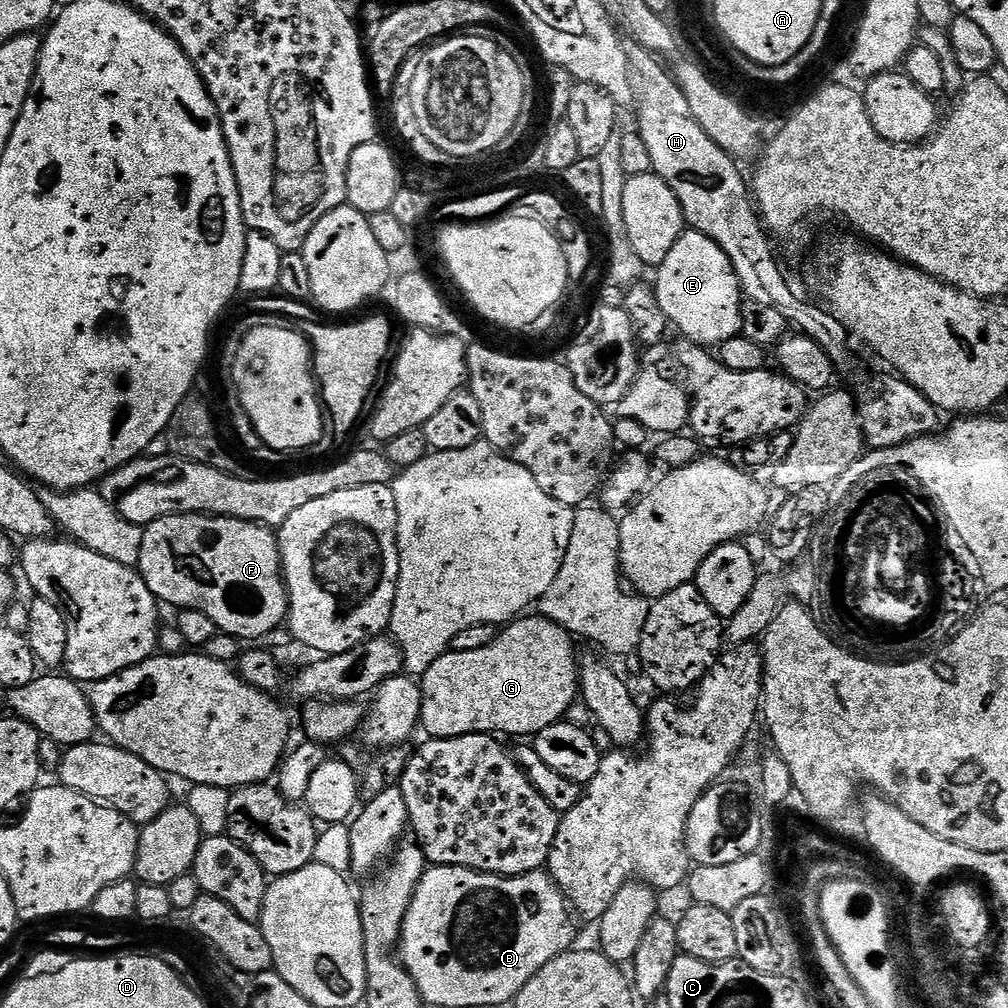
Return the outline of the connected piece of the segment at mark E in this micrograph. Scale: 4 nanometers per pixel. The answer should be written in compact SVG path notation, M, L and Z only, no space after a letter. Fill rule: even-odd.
M685 230L658 265L655 294L669 325L684 335L685 341L701 346L719 346L742 332L742 293L730 258L706 234Z

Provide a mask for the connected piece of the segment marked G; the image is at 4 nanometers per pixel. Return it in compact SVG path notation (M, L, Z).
M524 614L503 625L495 638L478 650L445 652L422 677L422 728L434 740L465 736L471 732L532 738L536 733L546 730L546 726L561 723L580 696L580 664L578 656L576 660L575 643L577 641L572 633L553 620L539 614Z

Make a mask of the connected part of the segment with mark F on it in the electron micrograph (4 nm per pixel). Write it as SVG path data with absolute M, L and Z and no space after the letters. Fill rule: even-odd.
M163 516L144 528L138 571L157 601L164 603L165 600L176 610L202 610L223 635L235 636L240 642L268 636L288 619L288 589L284 587L280 566L280 542L277 533L263 524L233 516Z

